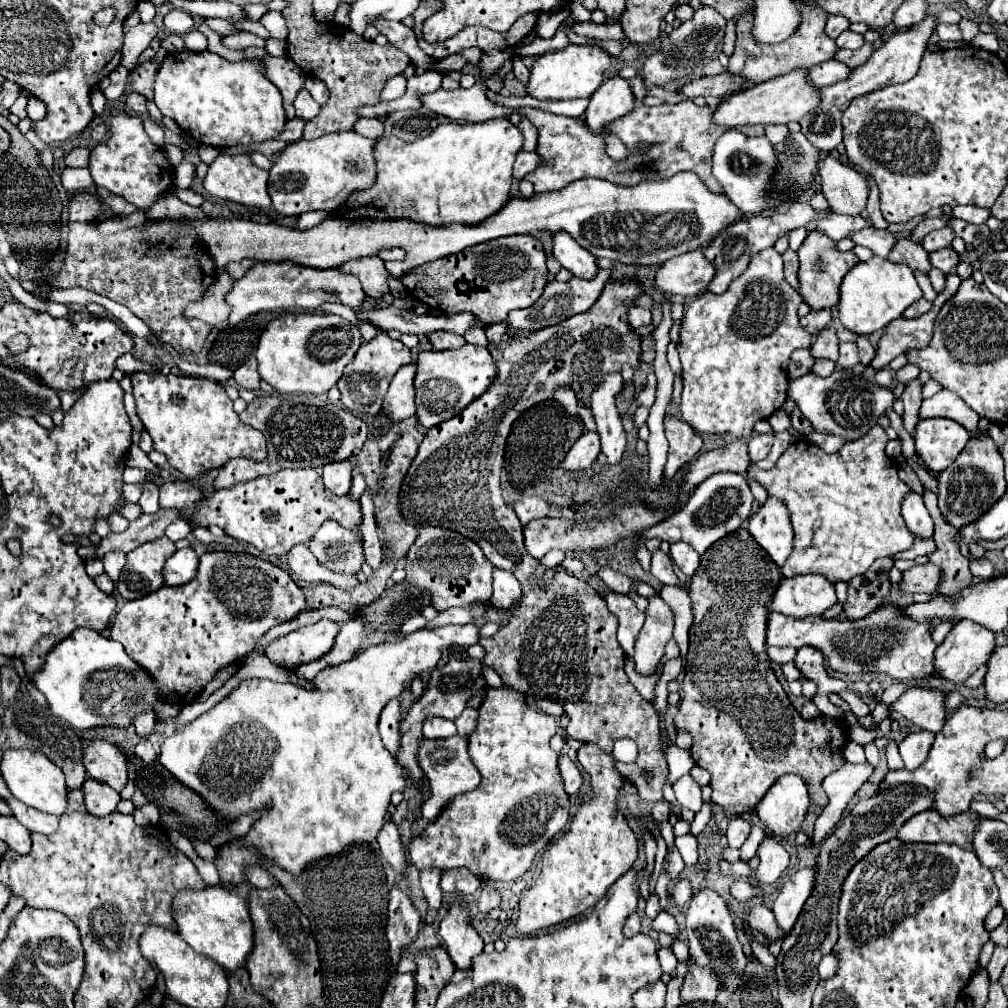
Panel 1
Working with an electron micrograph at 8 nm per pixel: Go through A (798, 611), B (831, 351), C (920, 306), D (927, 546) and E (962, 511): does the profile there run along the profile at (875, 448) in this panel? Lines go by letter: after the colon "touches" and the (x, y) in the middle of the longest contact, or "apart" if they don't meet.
A: touches (811, 573)
B: apart
C: apart
D: touches (905, 550)
E: apart

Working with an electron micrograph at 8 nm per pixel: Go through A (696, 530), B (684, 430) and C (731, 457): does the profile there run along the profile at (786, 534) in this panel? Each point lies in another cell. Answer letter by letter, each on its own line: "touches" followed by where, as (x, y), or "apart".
A: touches (747, 520)
B: apart
C: apart

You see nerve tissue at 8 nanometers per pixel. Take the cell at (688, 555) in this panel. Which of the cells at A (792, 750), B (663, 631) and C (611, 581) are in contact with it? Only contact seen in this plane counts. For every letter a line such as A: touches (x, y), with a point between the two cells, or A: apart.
A: touches (697, 568)
B: apart
C: apart

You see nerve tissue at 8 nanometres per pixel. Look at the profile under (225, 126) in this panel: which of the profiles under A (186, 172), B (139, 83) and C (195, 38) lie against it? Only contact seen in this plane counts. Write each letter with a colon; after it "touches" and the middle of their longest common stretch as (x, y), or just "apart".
A: apart
B: touches (154, 81)
C: touches (196, 51)

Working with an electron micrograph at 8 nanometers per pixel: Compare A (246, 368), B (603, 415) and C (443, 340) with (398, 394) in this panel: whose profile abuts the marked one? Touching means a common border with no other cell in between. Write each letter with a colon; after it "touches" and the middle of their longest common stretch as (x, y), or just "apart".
A: apart
B: apart
C: apart

